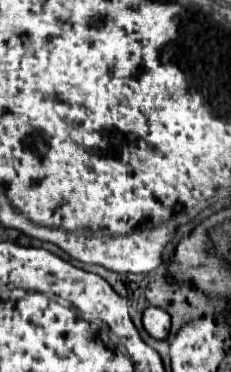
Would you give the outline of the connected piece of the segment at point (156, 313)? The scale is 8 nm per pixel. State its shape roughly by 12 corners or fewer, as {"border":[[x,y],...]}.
{"border":[[164,308],[144,310],[144,328],[162,340],[170,332],[170,314]]}

